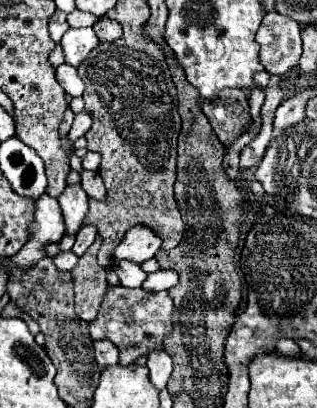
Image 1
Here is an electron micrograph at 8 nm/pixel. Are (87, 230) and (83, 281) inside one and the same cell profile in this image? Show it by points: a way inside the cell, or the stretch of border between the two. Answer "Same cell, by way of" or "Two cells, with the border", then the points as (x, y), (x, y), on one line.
Two cells, with the border (80, 257), (84, 255), (84, 253), (88, 250), (88, 247), (90, 247), (90, 245), (94, 243), (96, 237), (99, 234)

